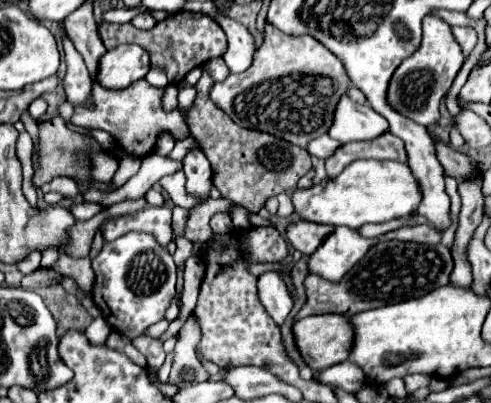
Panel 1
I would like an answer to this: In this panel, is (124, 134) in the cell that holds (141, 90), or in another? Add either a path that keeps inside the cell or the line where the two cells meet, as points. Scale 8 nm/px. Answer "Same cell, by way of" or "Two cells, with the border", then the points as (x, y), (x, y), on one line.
Same cell, by way of (132, 129)

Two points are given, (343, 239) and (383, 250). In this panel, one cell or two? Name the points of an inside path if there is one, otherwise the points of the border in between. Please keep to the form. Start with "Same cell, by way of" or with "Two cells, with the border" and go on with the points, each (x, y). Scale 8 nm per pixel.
Two cells, with the border (349, 270), (353, 269), (354, 265), (361, 261), (361, 258), (364, 258), (365, 252), (368, 252), (370, 247), (373, 247), (379, 241), (379, 238)

